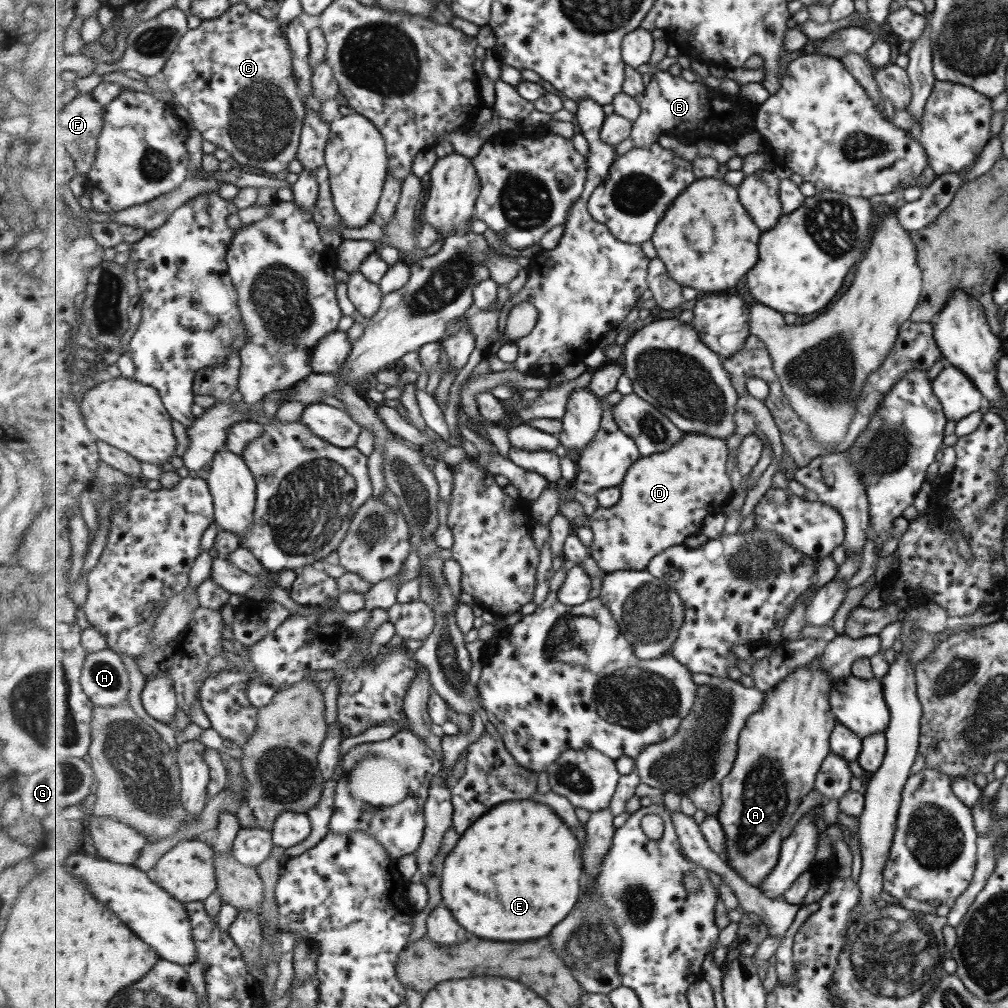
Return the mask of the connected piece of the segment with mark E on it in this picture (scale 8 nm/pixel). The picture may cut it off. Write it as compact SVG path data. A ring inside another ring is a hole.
M513 800L477 820L443 868L443 902L457 922L487 940L549 936L581 896L583 849L576 833L549 806Z

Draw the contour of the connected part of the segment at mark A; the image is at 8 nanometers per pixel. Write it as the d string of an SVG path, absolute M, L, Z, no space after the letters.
M819 657L813 658L813 662L805 664L797 668L795 672L789 673L781 682L776 684L776 687L772 690L772 694L764 700L764 706L761 707L760 711L757 711L755 715L751 716L748 720L747 726L741 731L740 734L740 750L737 755L737 764L733 765L732 771L724 778L722 783L722 809L718 814L718 819L721 821L723 828L726 832L726 849L728 854L726 854L725 860L731 868L735 869L735 872L739 876L743 876L747 882L752 885L761 885L763 882L772 875L773 870L780 863L780 856L782 851L783 842L783 830L793 826L793 816L795 812L799 810L801 802L805 800L805 796L814 790L813 788L813 778L816 778L815 774L818 774L820 768L819 764L824 762L825 754L830 752L830 748L827 748L827 738L831 738L831 732L836 724L836 717L831 711L831 690L832 690L832 680L829 678L828 673L819 666Z

